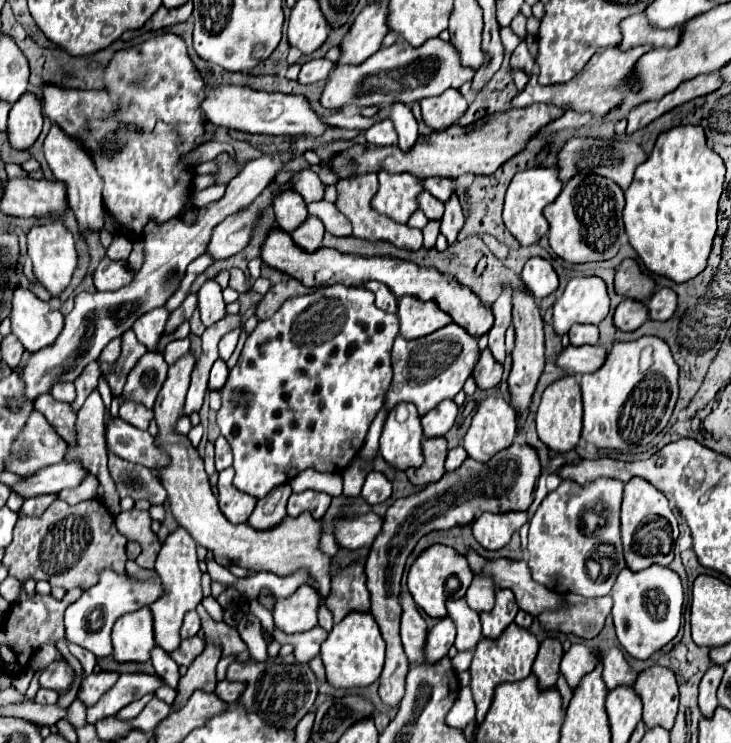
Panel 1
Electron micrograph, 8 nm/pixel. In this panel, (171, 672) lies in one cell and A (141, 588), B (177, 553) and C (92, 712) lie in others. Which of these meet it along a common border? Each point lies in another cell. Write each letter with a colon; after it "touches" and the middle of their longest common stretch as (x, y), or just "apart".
A: apart
B: touches (162, 649)
C: touches (160, 678)

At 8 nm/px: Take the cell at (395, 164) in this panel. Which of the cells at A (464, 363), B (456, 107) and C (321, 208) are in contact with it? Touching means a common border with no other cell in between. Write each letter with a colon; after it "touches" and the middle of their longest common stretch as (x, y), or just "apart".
A: apart
B: touches (445, 128)
C: apart

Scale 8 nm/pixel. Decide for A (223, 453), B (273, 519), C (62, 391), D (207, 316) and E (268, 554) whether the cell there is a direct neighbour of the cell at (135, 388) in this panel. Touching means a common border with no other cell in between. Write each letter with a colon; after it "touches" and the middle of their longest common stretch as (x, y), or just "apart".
A: apart
B: apart
C: apart
D: apart
E: touches (161, 387)

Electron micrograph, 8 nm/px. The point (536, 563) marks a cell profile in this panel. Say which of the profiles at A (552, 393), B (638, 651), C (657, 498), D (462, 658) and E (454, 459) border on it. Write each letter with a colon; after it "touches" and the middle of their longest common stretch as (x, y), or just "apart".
A: apart
B: touches (613, 586)
C: touches (620, 505)
D: apart
E: apart

